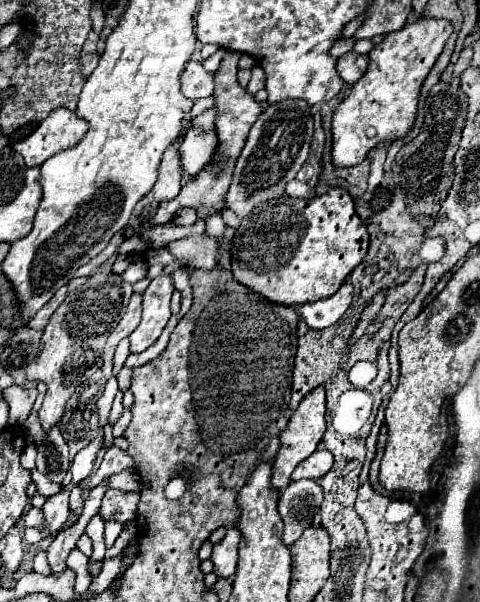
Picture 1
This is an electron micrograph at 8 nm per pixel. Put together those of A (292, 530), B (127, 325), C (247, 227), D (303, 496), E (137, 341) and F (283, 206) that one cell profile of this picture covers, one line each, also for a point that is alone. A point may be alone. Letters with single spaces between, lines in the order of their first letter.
A D
B
C F
E

